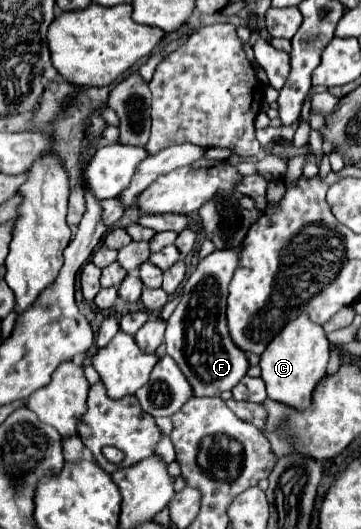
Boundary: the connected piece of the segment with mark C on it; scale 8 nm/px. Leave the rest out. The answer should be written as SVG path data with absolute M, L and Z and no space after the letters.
M306 313L290 319L282 331L270 341L266 351L260 355L262 379L266 383L268 397L274 401L290 403L290 407L306 409L314 385L324 377L330 359L330 341L322 325L314 323Z

